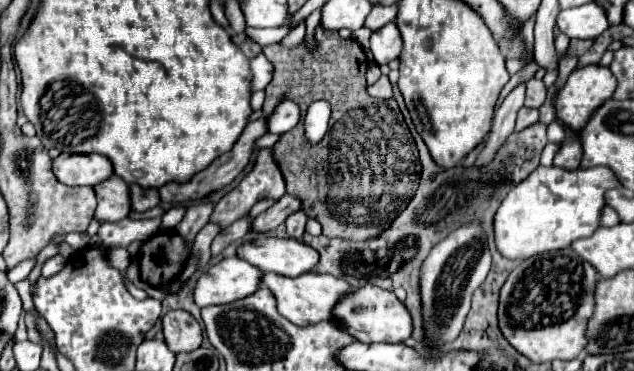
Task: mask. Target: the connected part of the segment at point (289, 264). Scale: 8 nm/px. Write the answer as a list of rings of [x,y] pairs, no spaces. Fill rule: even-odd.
[[[267,238],[245,242],[237,250],[239,258],[245,258],[263,272],[275,272],[281,276],[301,276],[311,272],[319,262],[319,252],[303,240],[295,238]]]

